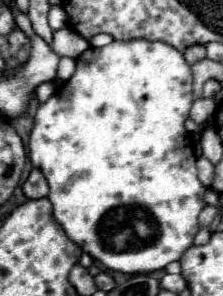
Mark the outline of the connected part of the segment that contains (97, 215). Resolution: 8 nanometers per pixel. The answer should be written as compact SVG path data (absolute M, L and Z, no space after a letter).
M129 39L129 41L113 41L105 47L91 47L77 59L77 71L73 77L63 83L47 103L39 105L31 139L29 139L29 159L35 167L43 171L49 181L49 201L53 203L53 217L63 227L67 237L77 243L85 253L101 261L107 269L119 273L153 273L163 269L167 263L177 261L191 245L199 231L197 215L205 207L203 195L207 187L197 177L193 136L189 136L185 129L185 119L189 117L189 109L193 105L191 99L191 83L193 71L187 65L183 53L163 41L147 41L147 39Z

